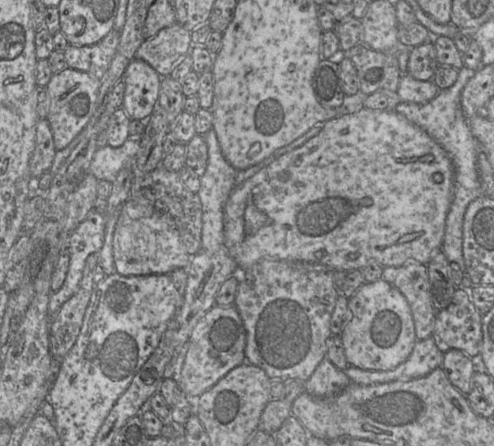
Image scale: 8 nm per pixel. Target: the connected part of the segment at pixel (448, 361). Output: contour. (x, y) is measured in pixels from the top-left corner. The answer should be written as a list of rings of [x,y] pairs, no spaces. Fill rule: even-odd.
[[[449,350],[444,353],[441,367],[451,384],[461,394],[468,396],[475,373],[472,359],[460,350]]]

